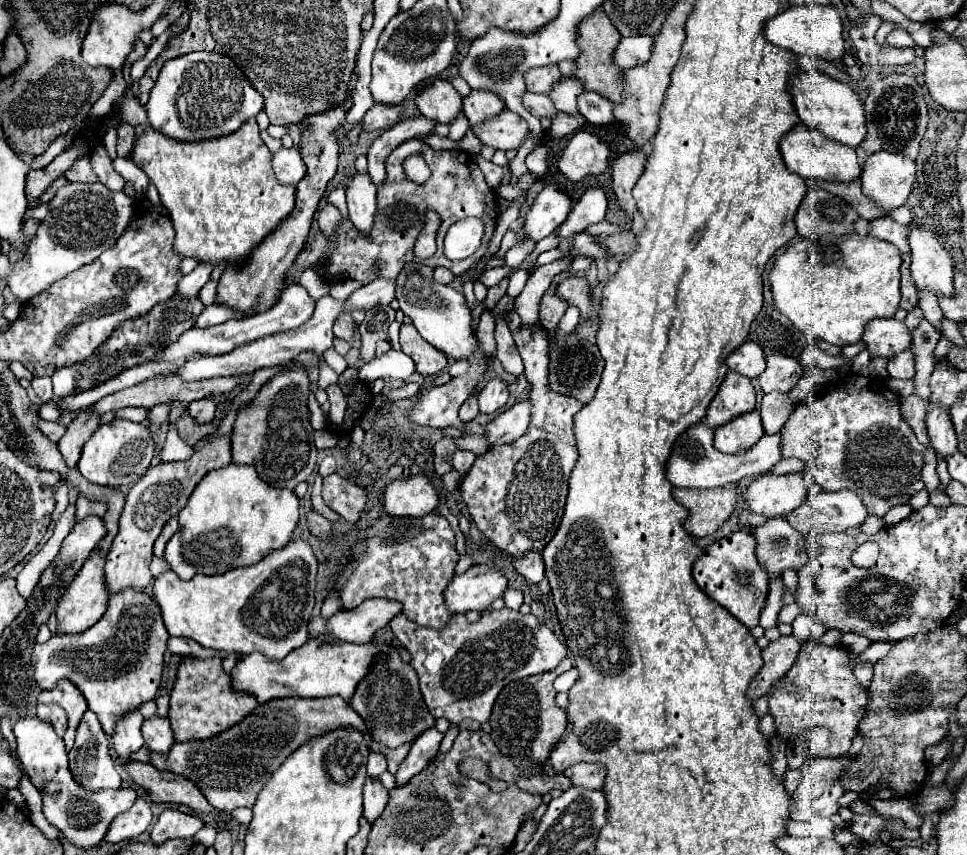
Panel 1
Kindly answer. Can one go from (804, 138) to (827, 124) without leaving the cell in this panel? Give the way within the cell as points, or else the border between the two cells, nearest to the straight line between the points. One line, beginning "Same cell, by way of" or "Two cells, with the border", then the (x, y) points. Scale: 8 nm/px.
Two cells, with the border (800, 122), (833, 141), (839, 141), (839, 143), (847, 145), (847, 147), (856, 149)

